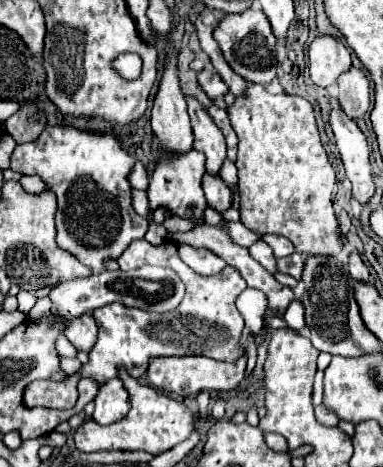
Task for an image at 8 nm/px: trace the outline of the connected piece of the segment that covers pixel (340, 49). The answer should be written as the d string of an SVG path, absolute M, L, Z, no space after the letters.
M317 35L309 45L309 73L319 87L329 87L337 77L349 69L351 55L345 45L333 35Z

